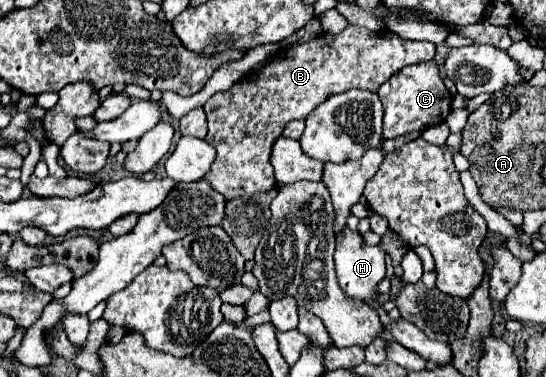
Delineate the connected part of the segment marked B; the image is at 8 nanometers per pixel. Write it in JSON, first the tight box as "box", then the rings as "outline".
{"box":[206,26,434,200],"outline":[[[348,26],[336,36],[316,36],[294,48],[282,48],[258,72],[244,76],[226,92],[216,92],[206,104],[208,136],[206,142],[218,152],[206,180],[228,200],[256,196],[276,188],[274,168],[270,164],[272,146],[292,120],[306,116],[328,96],[364,88],[376,92],[398,70],[410,64],[434,60],[432,42],[404,40],[394,32],[372,32],[368,28]]]}

